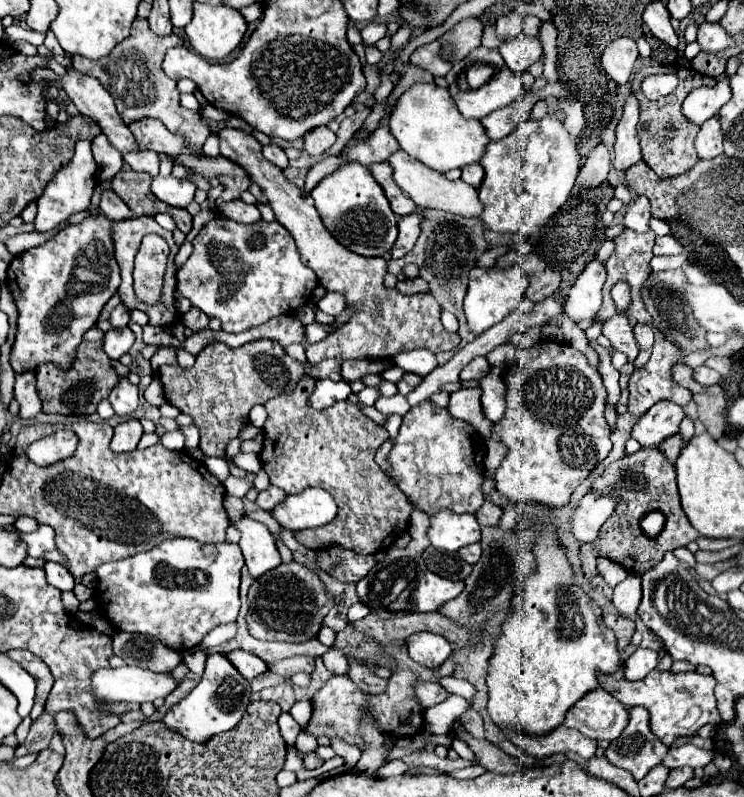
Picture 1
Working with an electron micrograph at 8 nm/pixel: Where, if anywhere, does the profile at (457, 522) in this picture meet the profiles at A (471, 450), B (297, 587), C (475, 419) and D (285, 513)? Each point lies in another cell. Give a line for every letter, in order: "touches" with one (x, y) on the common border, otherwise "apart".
A: touches (454, 511)
B: apart
C: apart
D: apart

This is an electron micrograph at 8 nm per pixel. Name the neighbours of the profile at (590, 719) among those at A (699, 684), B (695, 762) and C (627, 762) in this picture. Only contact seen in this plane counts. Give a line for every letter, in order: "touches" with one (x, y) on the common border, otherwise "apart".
A: touches (614, 696)
B: apart
C: touches (624, 727)

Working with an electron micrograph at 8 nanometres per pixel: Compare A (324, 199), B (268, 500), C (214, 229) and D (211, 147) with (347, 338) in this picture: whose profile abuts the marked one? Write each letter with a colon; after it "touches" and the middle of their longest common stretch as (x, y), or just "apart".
A: touches (334, 236)
B: apart
C: touches (298, 250)
D: touches (219, 142)

